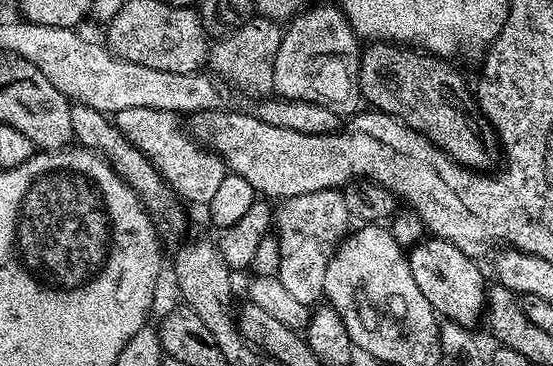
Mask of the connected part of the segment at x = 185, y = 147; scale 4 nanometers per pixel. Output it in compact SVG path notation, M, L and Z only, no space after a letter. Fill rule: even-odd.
M127 107L114 115L117 129L155 164L160 178L168 180L181 200L206 205L222 182L226 164L215 151L201 146L186 130L185 124L184 127L180 124L180 119L175 111L150 107Z

